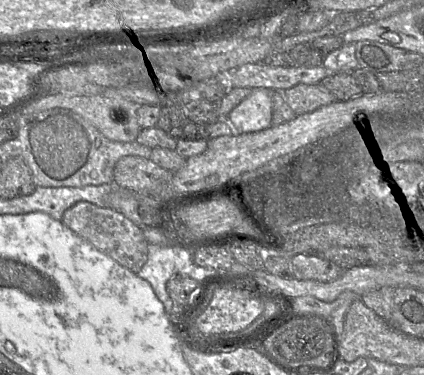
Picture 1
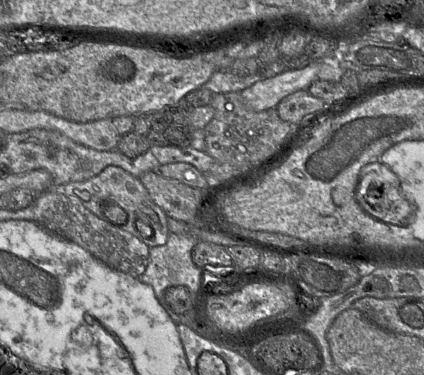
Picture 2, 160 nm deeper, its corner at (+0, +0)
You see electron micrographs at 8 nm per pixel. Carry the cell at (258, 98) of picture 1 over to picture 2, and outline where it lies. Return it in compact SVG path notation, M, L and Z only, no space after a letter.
M311 61L303 69L288 70L274 77L259 81L241 91L246 107L255 112L276 108L288 95L307 90L318 79L320 61Z

